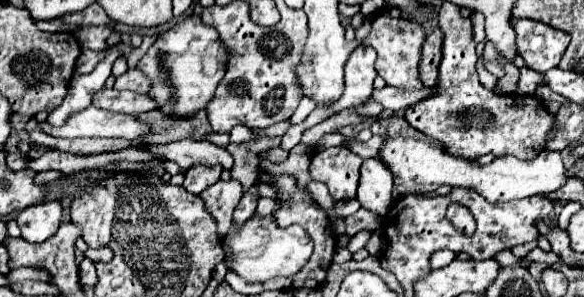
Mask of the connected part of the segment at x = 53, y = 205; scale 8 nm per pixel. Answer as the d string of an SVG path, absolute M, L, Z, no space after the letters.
M47 201L39 205L31 205L17 215L17 225L21 229L21 237L27 243L43 243L61 225L61 203Z

